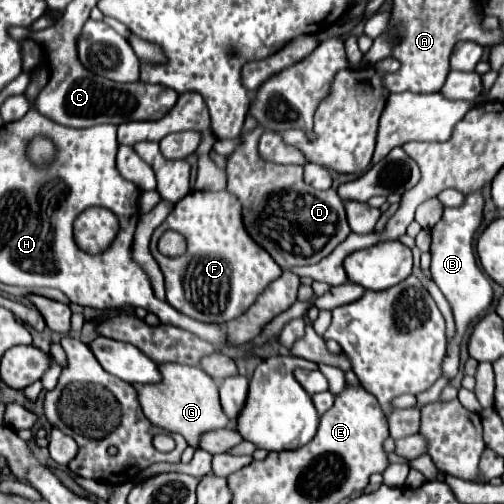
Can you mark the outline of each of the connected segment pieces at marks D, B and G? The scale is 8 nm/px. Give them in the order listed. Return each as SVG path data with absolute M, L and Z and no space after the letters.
M259 125L245 135L243 143L227 157L227 191L239 197L249 235L281 269L315 265L351 233L345 217L345 205L333 189L317 191L307 187L303 181L303 167L263 161L257 153L261 133L263 127Z
M471 193L465 197L465 203L461 207L453 207L453 209L447 207L443 211L441 221L431 229L431 275L437 287L447 297L447 301L451 303L455 323L457 323L457 337L453 343L447 345L447 355L443 361L443 375L447 375L449 379L453 379L459 371L459 341L463 331L473 319L483 315L483 311L491 305L491 299L493 299L491 281L479 269L475 251L473 251L473 237L475 237L475 231L479 229L481 213L483 213L483 195Z
M171 363L159 365L159 373L163 373L163 381L159 385L133 385L139 393L139 405L145 417L155 427L161 427L169 433L179 433L191 447L197 447L199 437L205 431L229 425L229 419L219 405L217 381L211 379L201 367Z

